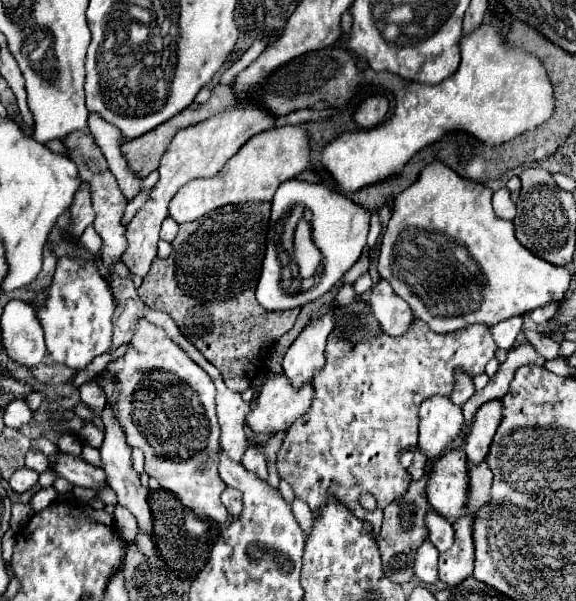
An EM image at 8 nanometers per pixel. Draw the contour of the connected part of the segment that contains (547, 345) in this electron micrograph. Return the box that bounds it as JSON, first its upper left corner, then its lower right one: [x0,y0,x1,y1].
[524,329,560,359]

